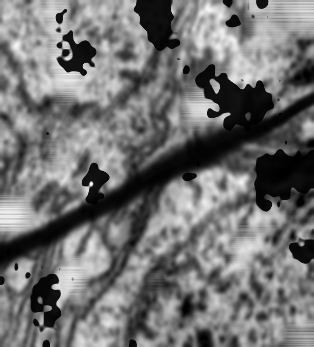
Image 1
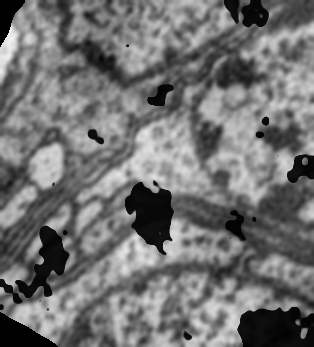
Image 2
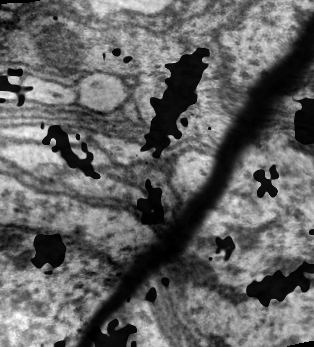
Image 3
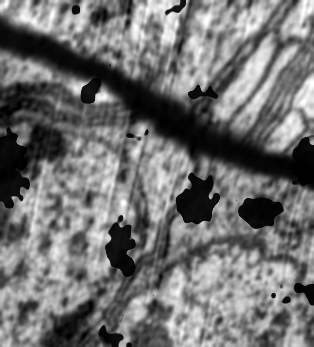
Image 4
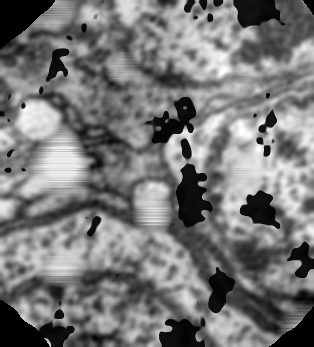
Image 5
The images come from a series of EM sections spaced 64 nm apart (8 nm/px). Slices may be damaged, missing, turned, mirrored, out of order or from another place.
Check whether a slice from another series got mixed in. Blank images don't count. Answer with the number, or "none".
none

